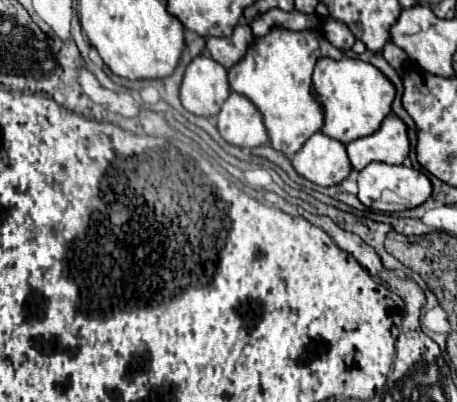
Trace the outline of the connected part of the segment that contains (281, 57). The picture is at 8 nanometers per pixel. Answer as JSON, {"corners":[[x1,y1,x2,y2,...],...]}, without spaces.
{"corners":[[273,28,271,34,255,40,255,44,249,48,241,62,229,68,231,90,253,100,253,104,263,114,271,146,289,158,297,154,303,144,323,126,323,108,313,98,311,84,313,66,323,56,341,60,343,52,339,48,333,48,333,44,329,44,313,30,293,32]]}

